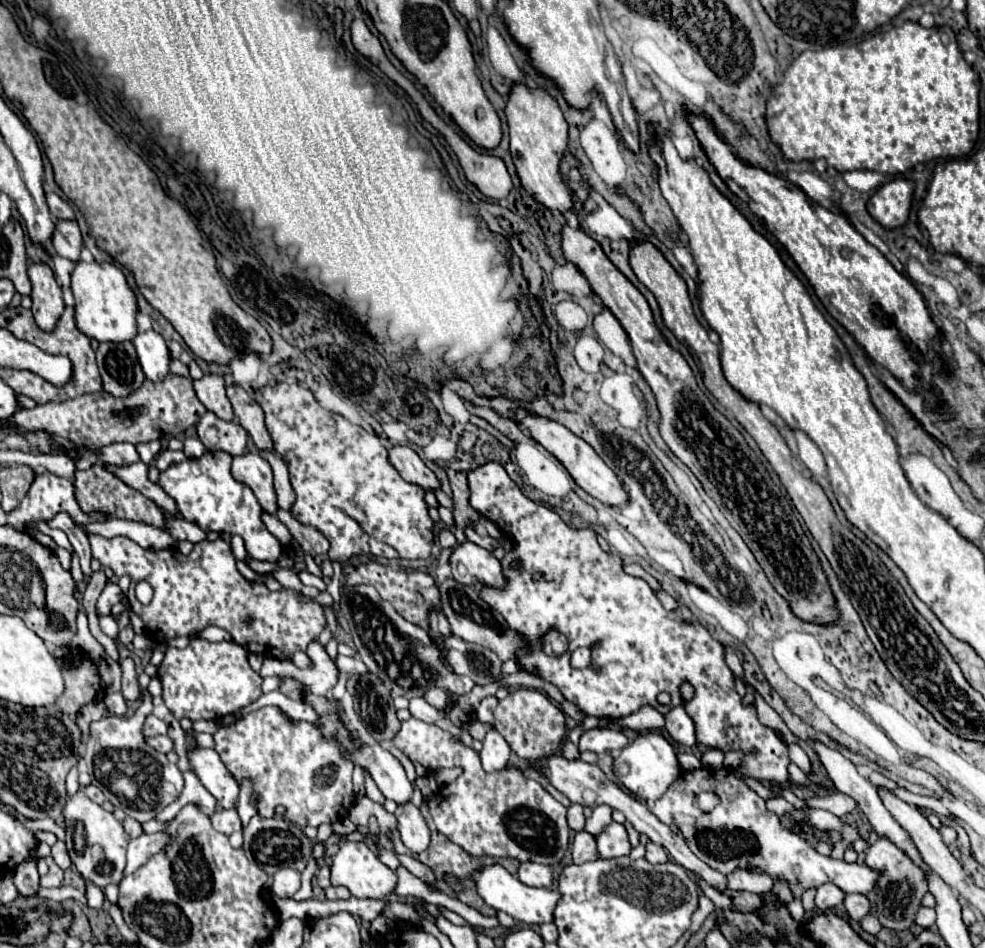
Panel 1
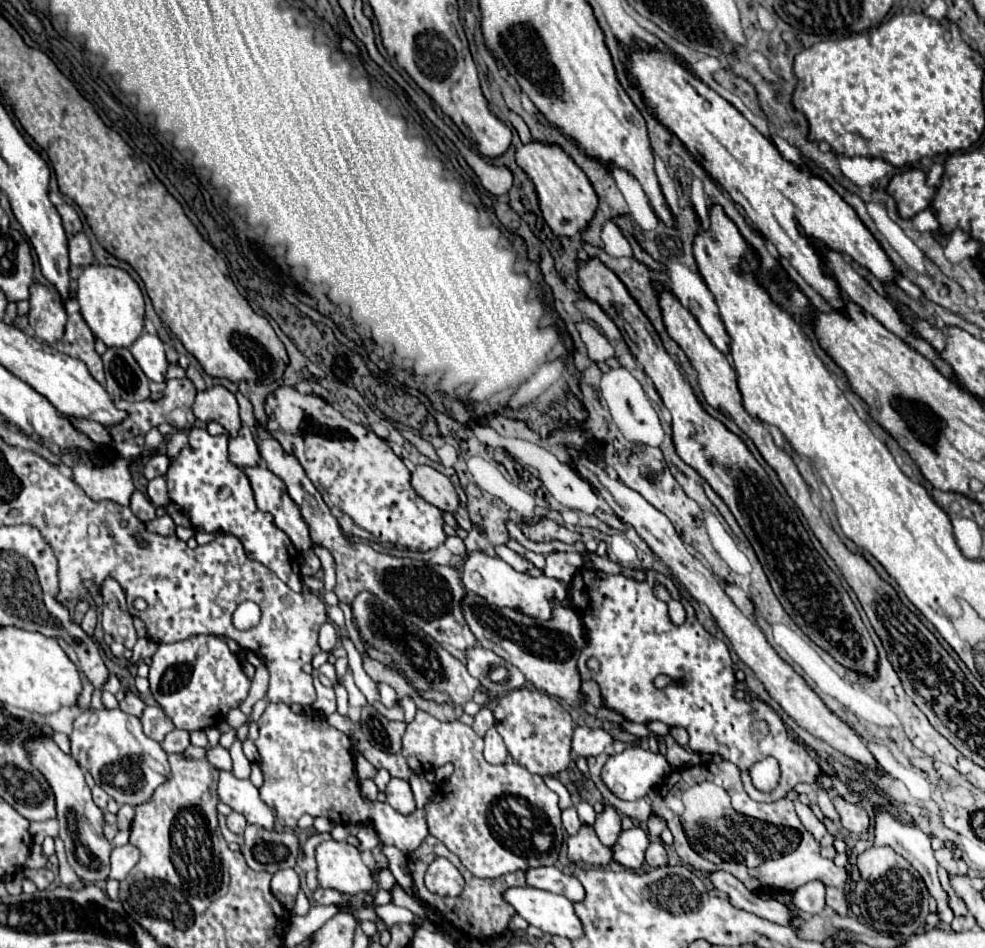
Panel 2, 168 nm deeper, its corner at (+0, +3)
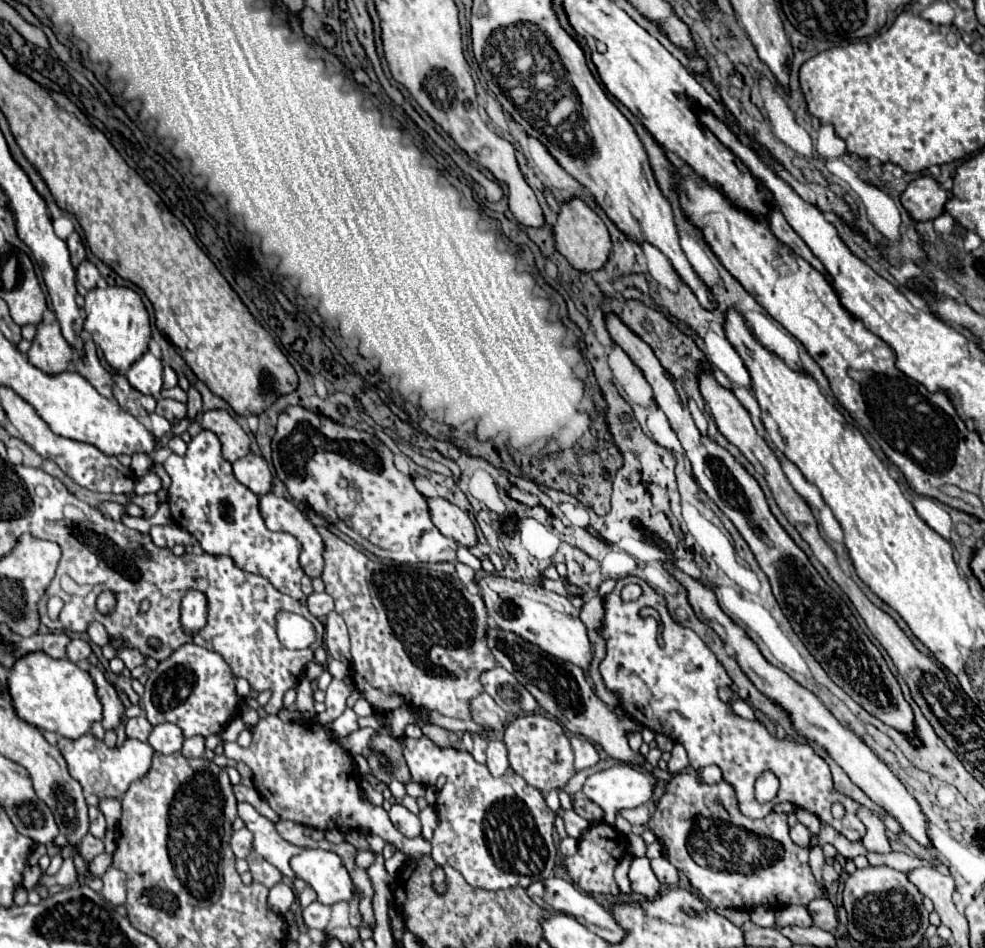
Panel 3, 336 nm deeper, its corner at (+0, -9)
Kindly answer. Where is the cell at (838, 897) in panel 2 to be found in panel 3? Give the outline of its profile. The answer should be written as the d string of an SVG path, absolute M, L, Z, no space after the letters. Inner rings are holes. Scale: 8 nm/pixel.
M826 897L810 901L806 909L810 909L810 917L812 917L816 927L820 927L824 931L834 931L836 929L836 925L838 925L836 909L834 909L834 905Z

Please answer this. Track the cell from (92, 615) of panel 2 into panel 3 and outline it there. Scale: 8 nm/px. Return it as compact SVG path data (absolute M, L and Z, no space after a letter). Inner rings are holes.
M74 637L74 639L70 641L70 645L66 647L66 657L68 657L70 661L74 661L74 663L86 661L90 655L92 655L90 643L84 641L84 639L80 639L80 637Z

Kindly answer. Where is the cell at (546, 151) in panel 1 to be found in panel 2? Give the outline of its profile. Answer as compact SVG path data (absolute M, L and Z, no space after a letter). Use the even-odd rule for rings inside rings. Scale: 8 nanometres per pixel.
M530 141L516 149L516 163L534 183L542 215L554 235L574 237L578 231L584 231L588 221L592 219L598 197L586 177L586 173L572 161L572 157L556 143L546 145L542 141Z

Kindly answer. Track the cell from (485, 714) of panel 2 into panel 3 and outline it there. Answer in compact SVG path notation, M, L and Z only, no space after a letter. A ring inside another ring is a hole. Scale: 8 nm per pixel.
M472 735L472 739L474 739L474 751L472 751L474 759L478 763L486 763L486 745L488 745L488 741L482 735Z

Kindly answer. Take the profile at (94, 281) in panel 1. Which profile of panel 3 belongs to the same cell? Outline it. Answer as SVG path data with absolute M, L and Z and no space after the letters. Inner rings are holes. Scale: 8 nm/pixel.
M106 287L92 289L86 295L86 321L84 329L92 335L94 343L104 351L106 361L120 373L126 373L138 357L148 351L150 341L150 319L140 295L128 287Z

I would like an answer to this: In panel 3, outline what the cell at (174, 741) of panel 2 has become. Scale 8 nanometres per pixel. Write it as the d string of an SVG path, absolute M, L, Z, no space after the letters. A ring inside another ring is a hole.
M190 737L184 741L184 747L182 747L182 753L186 757L204 757L204 737Z

